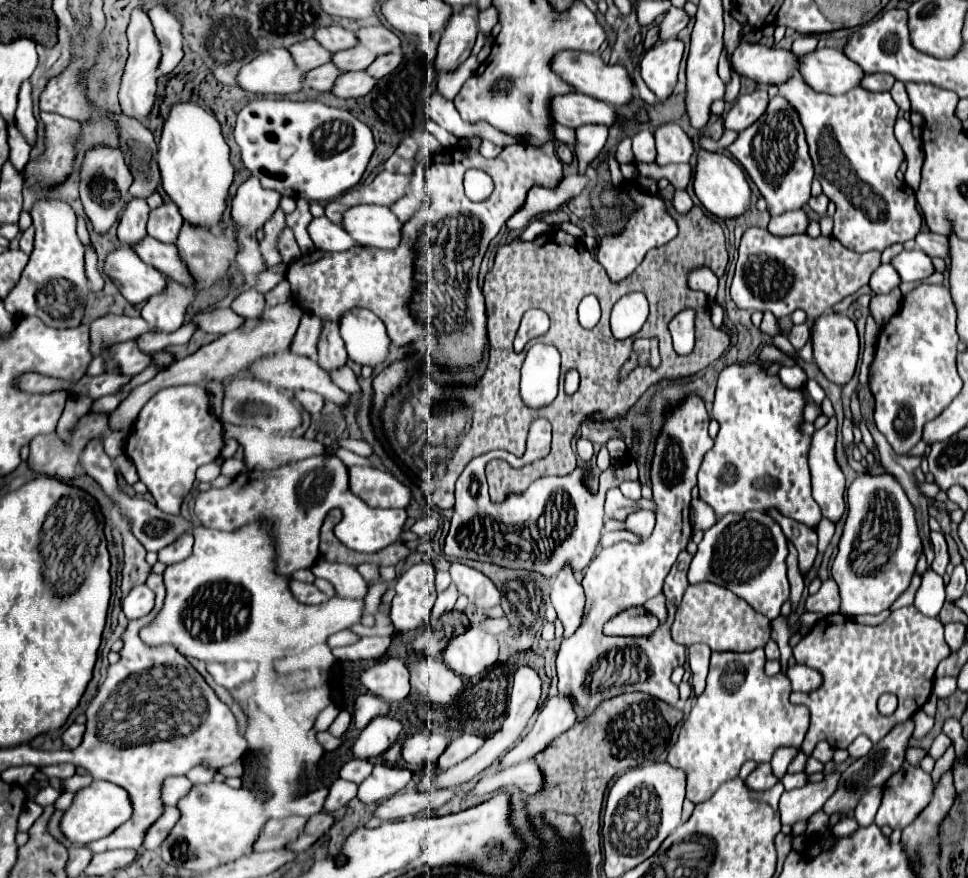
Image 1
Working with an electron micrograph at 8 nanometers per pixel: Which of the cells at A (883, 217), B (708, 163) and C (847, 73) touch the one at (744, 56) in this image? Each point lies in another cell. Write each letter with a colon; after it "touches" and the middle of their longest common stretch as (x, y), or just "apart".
A: touches (787, 79)
B: apart
C: touches (797, 64)

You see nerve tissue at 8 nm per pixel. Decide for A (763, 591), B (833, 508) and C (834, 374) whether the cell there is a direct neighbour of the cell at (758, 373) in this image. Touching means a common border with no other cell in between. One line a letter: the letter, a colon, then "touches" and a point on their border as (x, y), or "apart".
A: touches (742, 512)
B: touches (810, 479)
C: apart

